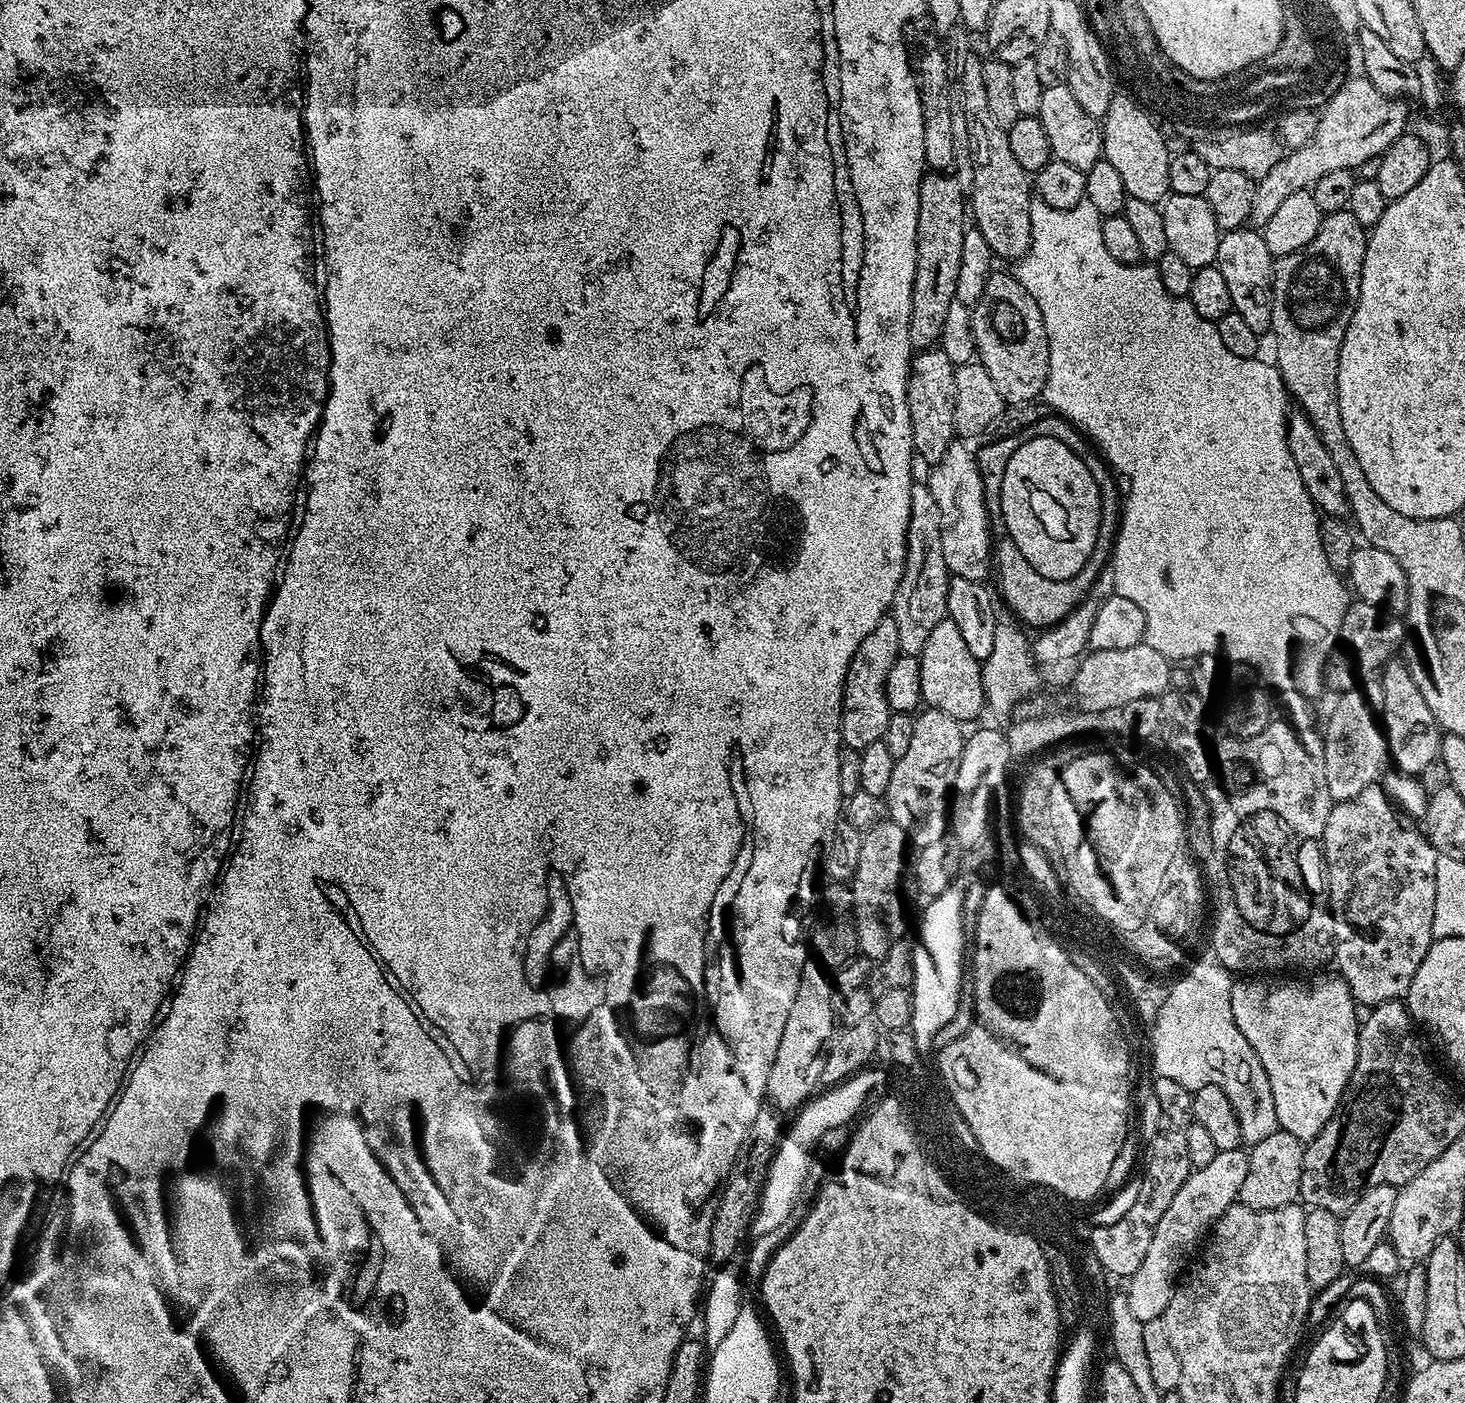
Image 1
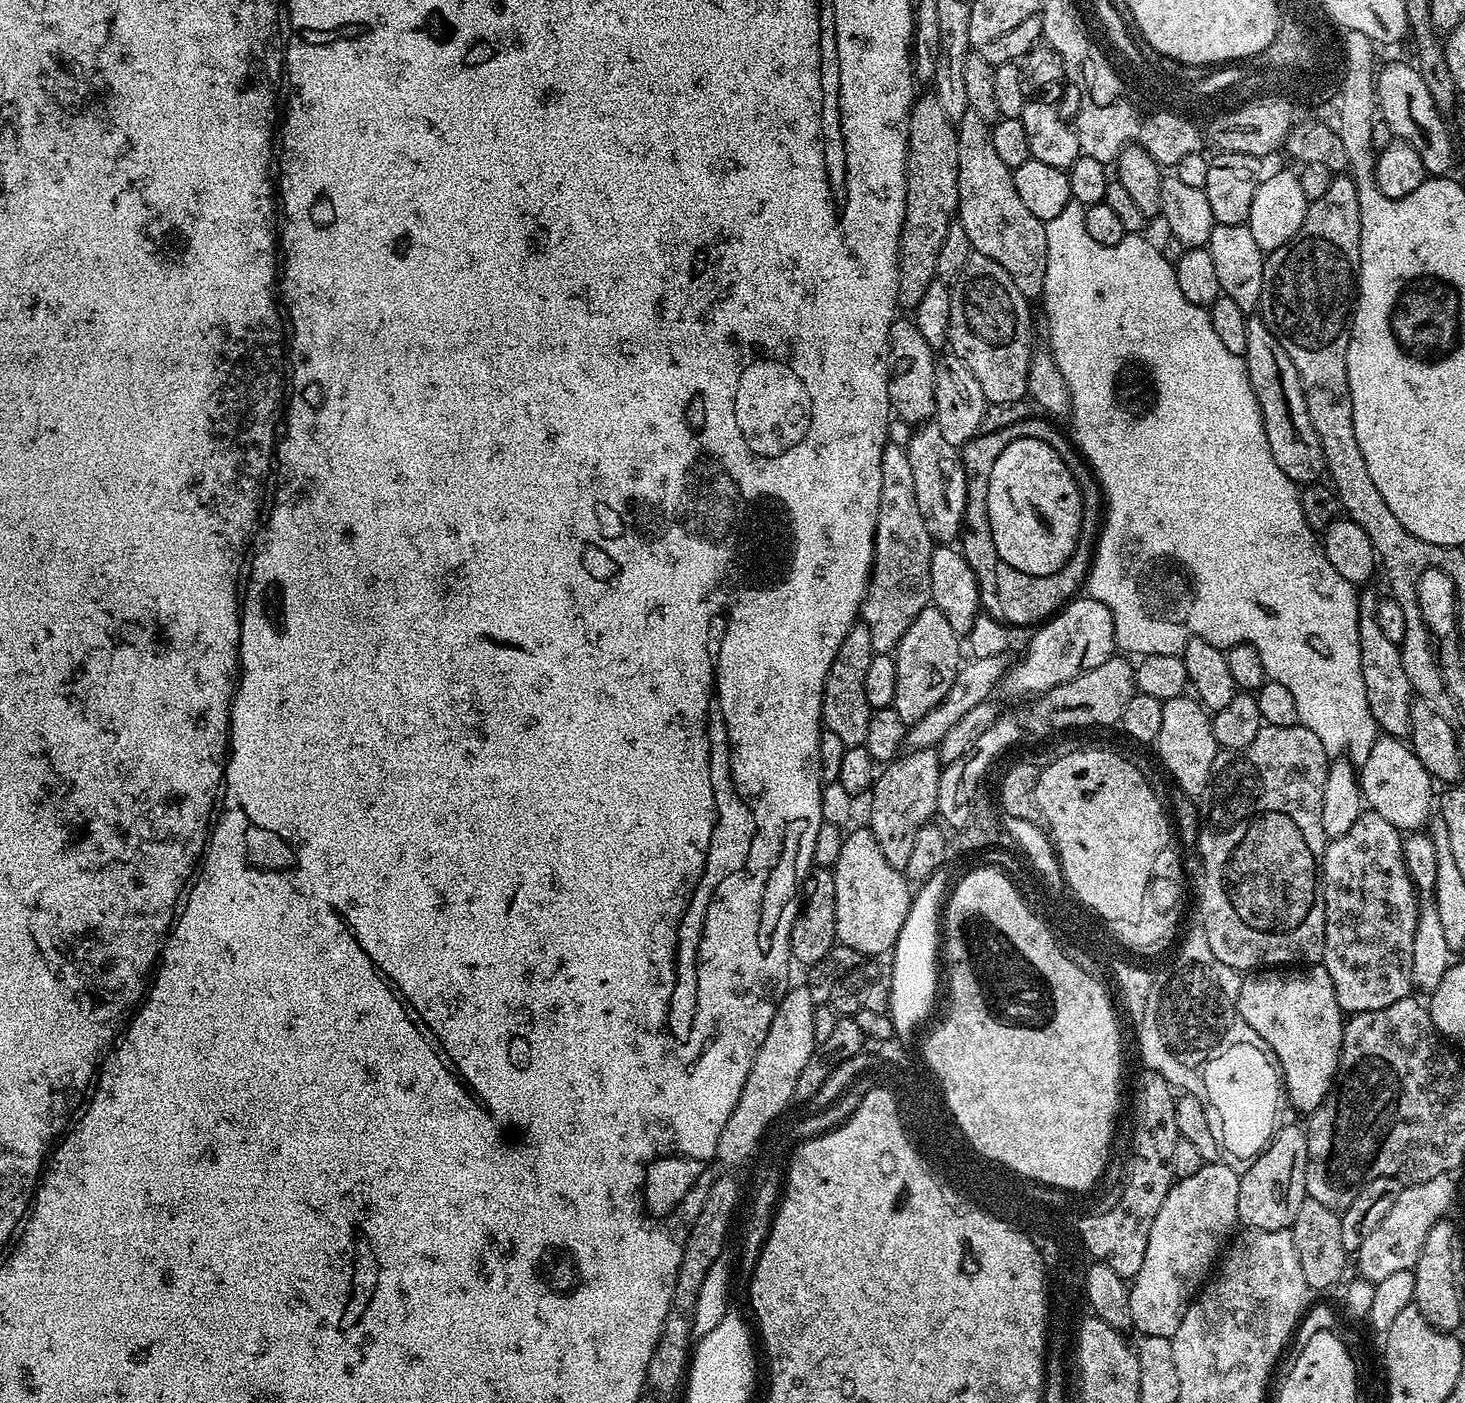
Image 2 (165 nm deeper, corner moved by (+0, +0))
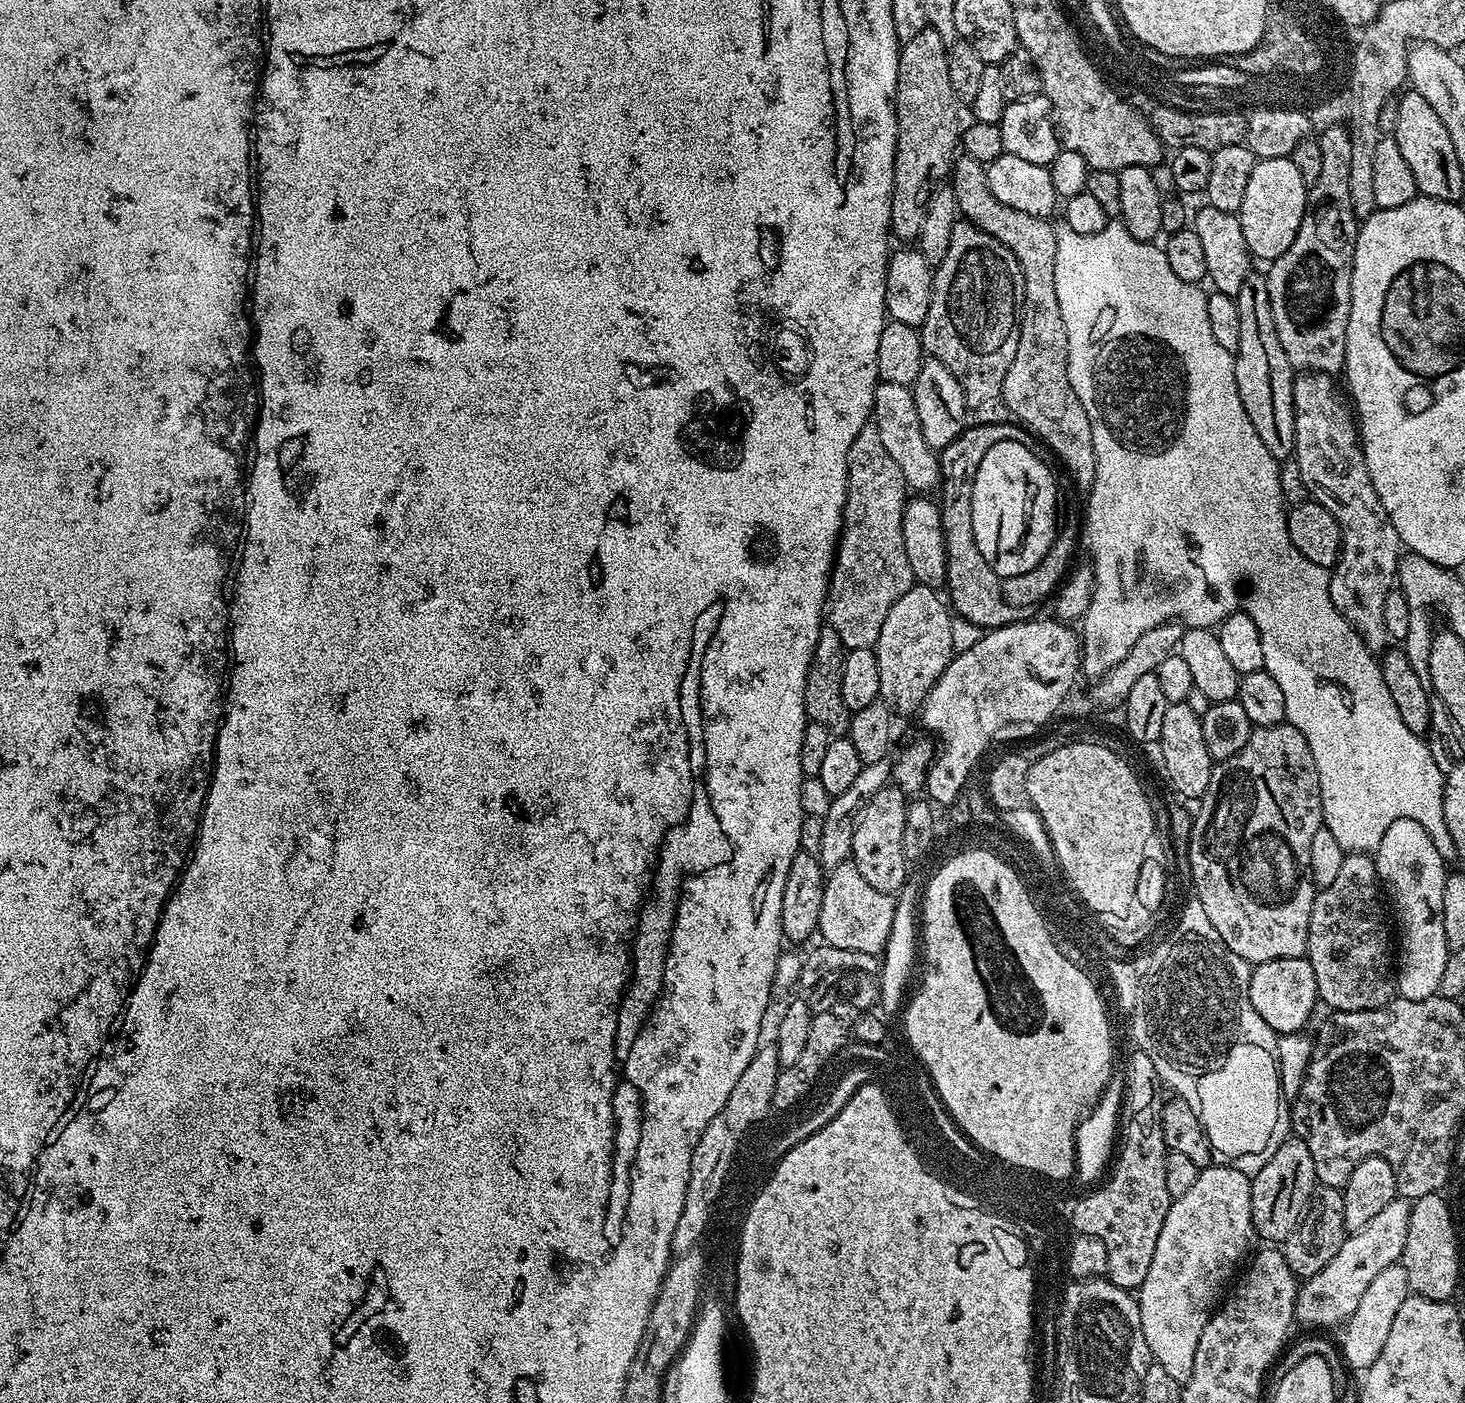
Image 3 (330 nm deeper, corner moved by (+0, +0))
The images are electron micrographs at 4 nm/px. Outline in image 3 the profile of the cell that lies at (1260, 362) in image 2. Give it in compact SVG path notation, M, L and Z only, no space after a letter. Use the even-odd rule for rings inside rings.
M1250 274L1246 282L1242 282L1242 290L1238 290L1234 298L1242 318L1242 338L1234 354L1238 398L1242 398L1246 418L1250 418L1250 426L1258 430L1258 438L1262 438L1266 450L1270 450L1270 454L1277 462L1291 461L1296 450L1294 446L1294 398L1292 397L1294 369L1292 363L1286 358L1286 350L1282 350L1282 342L1278 342L1278 330L1274 330L1274 314L1270 310L1268 281L1263 275L1256 275Z

